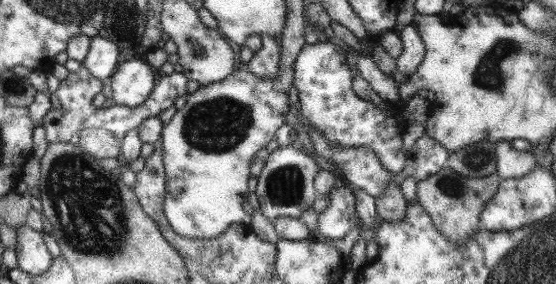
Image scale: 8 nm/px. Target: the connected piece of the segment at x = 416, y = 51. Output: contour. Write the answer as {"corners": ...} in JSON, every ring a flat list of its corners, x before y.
{"corners":[[412,23,400,30,400,40,403,42,403,51,397,60,397,70,410,76,418,70,420,63,424,61,425,44,418,29]]}

